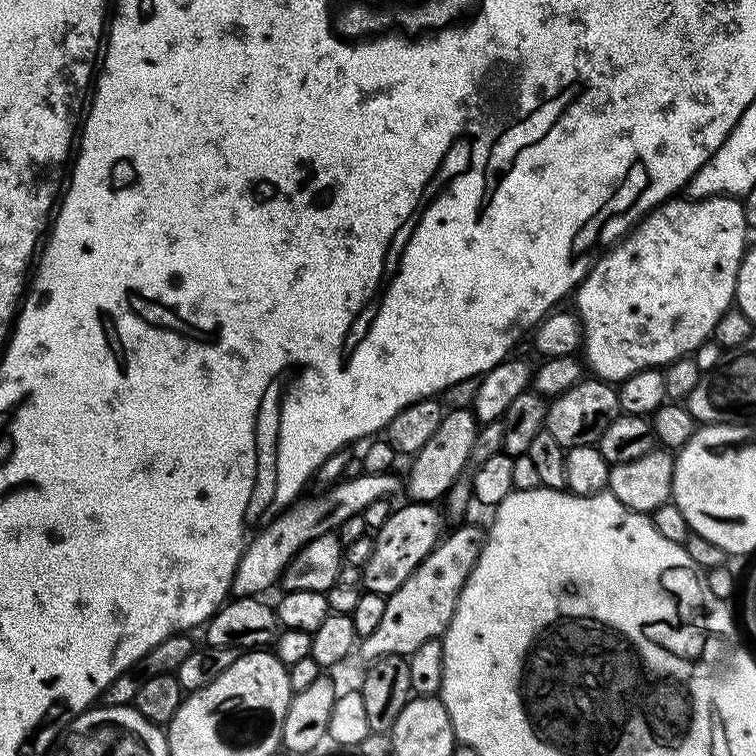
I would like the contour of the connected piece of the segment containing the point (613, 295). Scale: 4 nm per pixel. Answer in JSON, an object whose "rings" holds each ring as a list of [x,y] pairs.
{"rings":[[[707,196],[704,200],[673,198],[653,208],[651,212],[647,213],[647,215],[623,237],[623,239],[611,245],[611,247],[591,265],[588,275],[580,281],[578,287],[575,289],[574,297],[576,296],[576,308],[574,308],[574,312],[579,319],[579,325],[582,329],[582,353],[584,352],[585,356],[583,356],[583,359],[586,361],[586,364],[586,359],[588,359],[588,364],[592,367],[591,375],[593,377],[609,382],[619,382],[626,379],[628,376],[632,376],[635,372],[641,372],[644,368],[660,368],[661,366],[667,366],[671,364],[673,360],[679,360],[680,357],[685,354],[694,353],[701,344],[713,335],[719,319],[722,318],[725,312],[731,309],[734,304],[738,270],[746,251],[744,239],[750,235],[748,219],[744,217],[744,209],[745,205],[735,196]]]}

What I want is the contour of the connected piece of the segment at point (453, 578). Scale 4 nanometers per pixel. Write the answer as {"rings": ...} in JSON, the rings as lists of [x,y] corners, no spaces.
{"rings":[[[464,526],[446,538],[430,550],[409,579],[386,598],[386,611],[378,630],[363,637],[358,648],[366,662],[389,653],[410,656],[424,643],[441,637],[448,628],[468,573],[480,557],[484,534],[474,526]]]}

